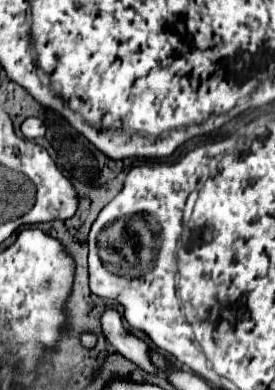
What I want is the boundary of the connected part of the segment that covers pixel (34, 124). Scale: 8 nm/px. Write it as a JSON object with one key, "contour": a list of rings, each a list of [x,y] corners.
{"contour":[[[28,117],[28,119],[22,123],[22,133],[24,133],[26,139],[36,139],[36,137],[44,137],[46,127],[44,127],[42,119],[38,119],[38,117]]]}

